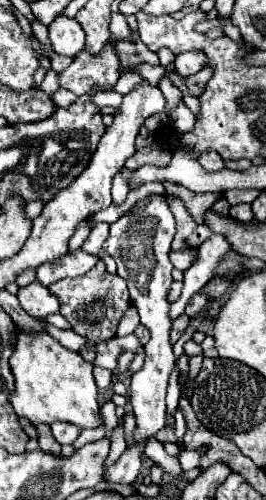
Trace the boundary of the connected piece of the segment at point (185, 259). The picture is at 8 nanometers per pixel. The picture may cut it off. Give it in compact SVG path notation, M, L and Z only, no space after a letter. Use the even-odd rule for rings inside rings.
M196 250L192 254L190 252L188 254L186 252L170 252L170 262L176 264L178 270L186 270L194 258L196 258Z

